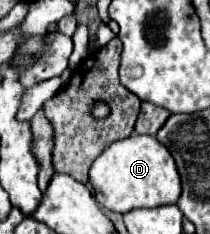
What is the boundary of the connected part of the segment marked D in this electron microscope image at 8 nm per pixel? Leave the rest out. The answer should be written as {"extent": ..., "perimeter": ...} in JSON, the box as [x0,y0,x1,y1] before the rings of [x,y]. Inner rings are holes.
{"extent":[89,134,181,212],"perimeter":[[[131,134],[125,140],[117,140],[101,152],[89,170],[89,180],[95,190],[95,198],[101,206],[113,212],[129,212],[135,208],[155,208],[163,204],[175,204],[181,196],[181,178],[175,168],[173,156],[155,136]]]}

